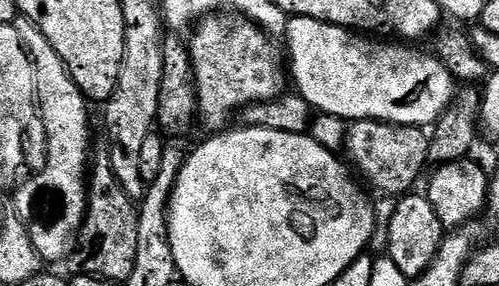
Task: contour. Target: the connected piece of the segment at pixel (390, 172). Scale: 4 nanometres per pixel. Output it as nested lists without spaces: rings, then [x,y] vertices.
[[[357,120],[347,129],[345,152],[351,155],[350,163],[357,172],[359,167],[360,177],[363,175],[377,191],[384,192],[384,197],[399,198],[414,189],[411,187],[418,182],[423,168],[428,167],[429,136],[422,128],[387,124],[384,120]]]

